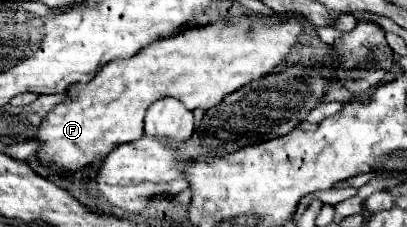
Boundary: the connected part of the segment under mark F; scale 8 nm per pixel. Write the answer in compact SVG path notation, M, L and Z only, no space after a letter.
M238 18L236 24L232 26L204 26L204 28L190 28L186 32L174 34L170 38L160 38L146 48L142 48L136 56L128 60L112 60L112 64L106 64L94 80L88 84L72 84L66 92L66 102L54 106L42 120L36 140L40 142L40 150L36 158L44 168L48 168L54 174L74 174L80 168L94 166L100 162L116 144L120 142L130 142L136 138L142 138L142 128L144 128L144 114L160 98L178 98L184 102L188 110L202 108L208 110L224 96L236 92L238 88L246 86L248 82L268 74L272 68L276 68L286 54L294 48L296 38L300 34L302 26L296 18L280 20L272 26L252 20L252 18Z

